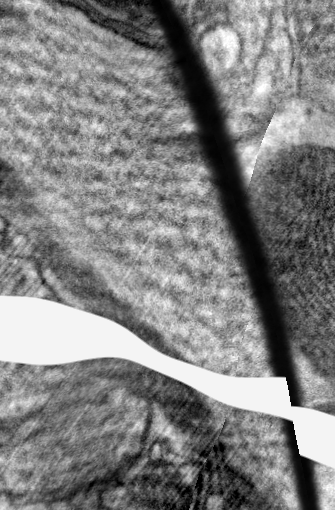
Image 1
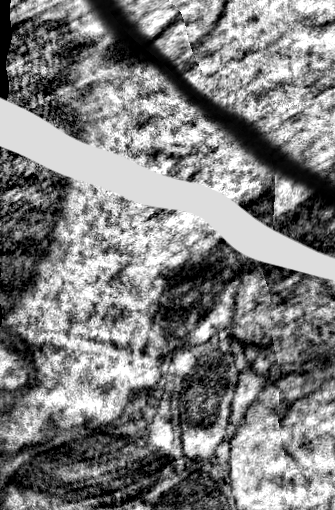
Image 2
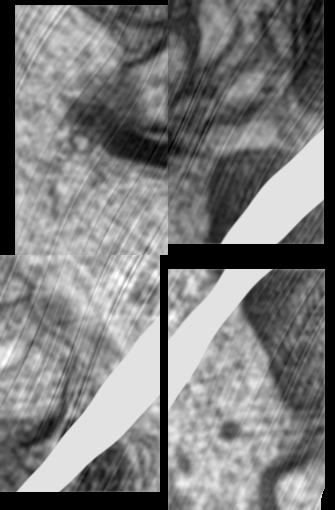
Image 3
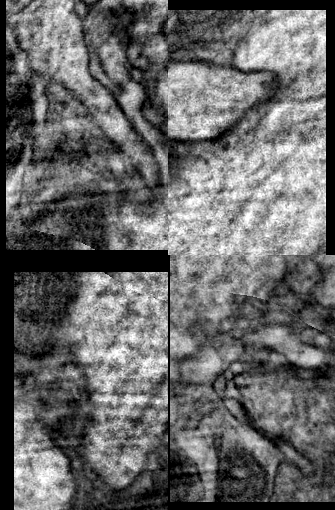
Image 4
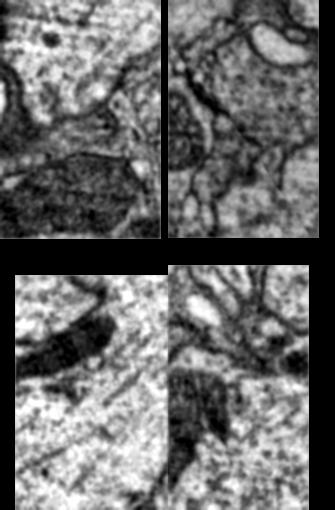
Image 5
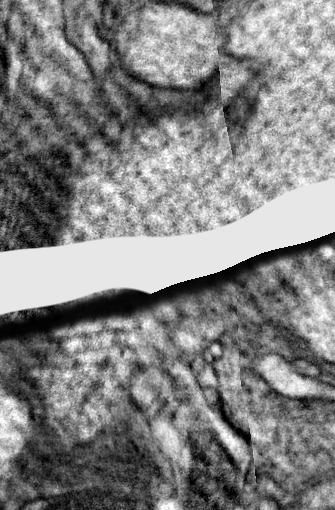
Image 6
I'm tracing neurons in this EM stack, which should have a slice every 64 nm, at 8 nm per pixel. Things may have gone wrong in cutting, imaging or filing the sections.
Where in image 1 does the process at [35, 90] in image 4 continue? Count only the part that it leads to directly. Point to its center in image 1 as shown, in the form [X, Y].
[278, 40]

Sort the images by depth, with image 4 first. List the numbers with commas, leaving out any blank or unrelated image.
4, 6, 5, 3, 1, 2

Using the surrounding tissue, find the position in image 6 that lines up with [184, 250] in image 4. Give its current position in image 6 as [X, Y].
[155, 199]

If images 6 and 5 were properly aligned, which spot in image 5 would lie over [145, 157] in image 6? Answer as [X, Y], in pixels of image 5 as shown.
[299, 404]

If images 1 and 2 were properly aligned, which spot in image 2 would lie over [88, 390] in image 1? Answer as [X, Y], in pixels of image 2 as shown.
[300, 285]

